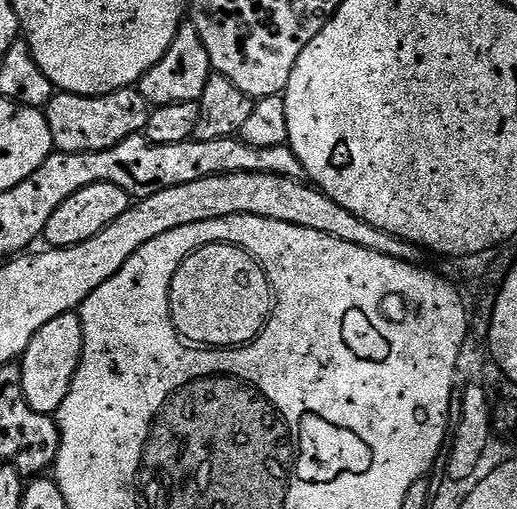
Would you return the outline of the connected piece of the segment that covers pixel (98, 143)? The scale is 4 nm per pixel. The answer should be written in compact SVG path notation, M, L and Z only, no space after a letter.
M126 87L108 95L56 93L51 96L45 108L55 151L65 153L93 153L113 149L113 145L142 133L151 113L152 108L135 87Z

